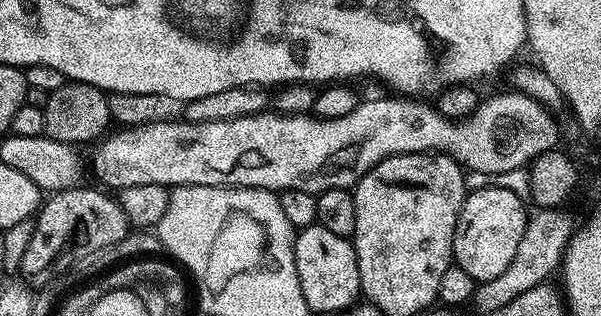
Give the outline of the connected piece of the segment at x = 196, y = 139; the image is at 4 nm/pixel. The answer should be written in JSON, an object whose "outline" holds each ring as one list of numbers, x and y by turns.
{"outline":[[507,91,508,93,500,93,497,97,485,96,477,105,476,110,468,114,466,117,454,118,442,115,435,104,429,103,424,99,409,99,404,95,391,95,392,97,380,97,377,101,361,100,360,104,354,107,354,111,350,111,346,115,342,115,336,119,328,119,319,115,309,115,308,113,289,113,287,115,277,111,257,111,252,112,247,117,238,117,226,121,202,121,194,122,185,119,177,119,174,121,159,121,153,125,138,125,135,127,124,127,111,137,105,136,99,142,100,147,96,151,94,161,90,163,90,167,96,171,96,177,101,181,101,186,107,187,112,191,119,191,126,187,138,187,142,183,154,183,165,187,175,187,178,185,227,185,229,187,239,187,242,189,270,189,273,191,283,191,293,189,294,191,306,191,307,193,319,194,322,191,330,191,331,189,352,189,356,182,363,179,372,168,378,163,382,163,388,157,397,157,403,153,445,153,447,157,452,157,465,170,482,173,502,173,523,170,525,166,531,163,536,156,543,152,555,150,560,145,560,129,556,126,553,114,545,105,540,105,534,99,530,99,525,93,515,91]]}

